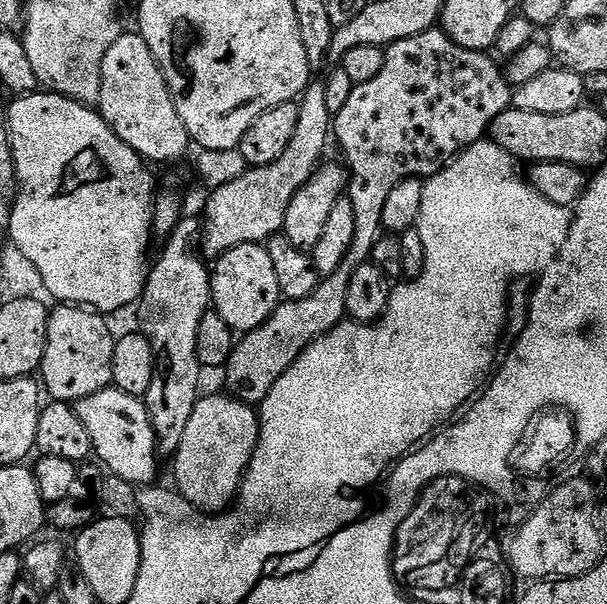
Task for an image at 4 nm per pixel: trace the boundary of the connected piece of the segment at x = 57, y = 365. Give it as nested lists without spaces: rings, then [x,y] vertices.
[[[56,306],[51,309],[48,318],[48,345],[40,363],[38,373],[42,388],[53,401],[75,402],[82,398],[90,398],[90,394],[98,394],[98,390],[112,384],[112,363],[117,337],[112,336],[103,315],[84,306]]]

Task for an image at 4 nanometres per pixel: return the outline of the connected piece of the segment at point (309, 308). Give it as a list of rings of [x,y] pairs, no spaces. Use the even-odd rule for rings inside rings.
[[[439,27],[431,28],[429,32],[422,34],[414,34],[414,38],[402,38],[402,42],[394,42],[389,44],[382,62],[382,71],[374,78],[370,78],[370,82],[362,82],[353,87],[350,99],[346,101],[346,106],[342,106],[342,110],[335,113],[334,116],[334,140],[340,143],[340,148],[344,151],[343,159],[346,161],[346,167],[350,173],[348,181],[347,199],[352,201],[354,210],[356,211],[356,221],[354,222],[354,242],[350,242],[350,250],[346,254],[346,258],[342,262],[342,266],[338,266],[338,270],[334,270],[334,274],[323,277],[320,285],[314,290],[314,294],[308,294],[306,298],[301,300],[284,300],[276,307],[274,314],[270,314],[270,318],[266,318],[266,322],[262,322],[262,326],[258,326],[254,330],[243,333],[237,339],[236,349],[234,354],[230,354],[230,362],[226,369],[228,375],[227,391],[233,397],[241,400],[251,406],[259,406],[266,398],[266,394],[270,394],[270,390],[274,386],[274,382],[278,382],[278,378],[282,378],[282,374],[286,374],[286,370],[290,370],[290,366],[294,366],[294,362],[308,347],[318,338],[322,338],[330,330],[334,330],[338,325],[345,323],[348,311],[346,310],[346,290],[350,290],[350,278],[354,278],[354,270],[358,270],[358,266],[369,263],[372,258],[374,246],[380,241],[382,235],[382,210],[386,206],[386,198],[390,198],[390,193],[394,191],[394,186],[398,186],[398,182],[406,182],[407,180],[415,180],[417,178],[427,178],[435,176],[445,164],[449,163],[453,158],[460,155],[464,149],[469,148],[472,144],[477,144],[478,141],[485,139],[489,135],[494,118],[498,118],[498,114],[502,114],[508,108],[513,107],[512,94],[514,91],[513,85],[508,83],[508,78],[503,67],[500,68],[491,60],[491,55],[479,52],[478,50],[468,50],[463,48],[450,39]],[[480,116],[480,124],[472,124]]]

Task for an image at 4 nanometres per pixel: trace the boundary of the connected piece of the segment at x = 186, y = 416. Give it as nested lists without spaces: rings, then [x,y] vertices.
[[[181,219],[175,232],[167,237],[168,245],[160,261],[151,265],[144,295],[138,301],[139,331],[150,342],[156,355],[156,373],[146,397],[156,446],[161,457],[172,458],[182,442],[196,401],[202,396],[198,358],[198,326],[212,308],[212,274],[209,265],[200,261],[196,236],[201,235],[201,221]]]

